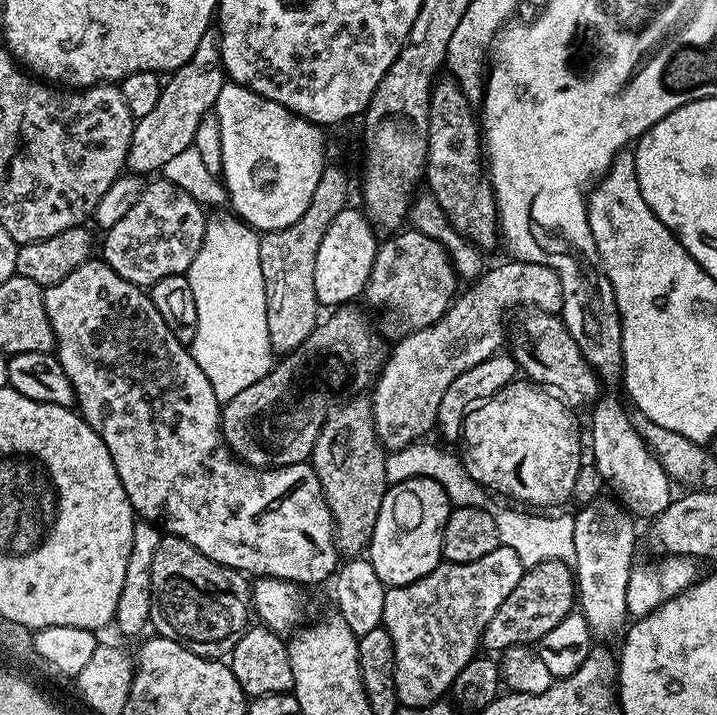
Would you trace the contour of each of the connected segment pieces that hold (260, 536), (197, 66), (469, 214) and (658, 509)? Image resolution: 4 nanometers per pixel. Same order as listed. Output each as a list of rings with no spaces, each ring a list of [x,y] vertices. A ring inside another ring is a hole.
[[[93,258],[78,266],[74,274],[66,274],[62,282],[45,288],[44,305],[46,318],[50,318],[50,326],[56,335],[54,354],[62,362],[62,370],[66,370],[66,378],[70,378],[74,386],[75,407],[87,424],[98,434],[98,438],[102,438],[106,450],[110,450],[110,458],[114,462],[114,470],[118,470],[122,490],[126,490],[133,513],[141,521],[159,522],[165,533],[190,542],[190,546],[206,554],[206,558],[227,568],[234,568],[252,578],[273,576],[279,580],[290,580],[293,584],[307,586],[307,584],[320,584],[324,579],[327,581],[335,573],[338,567],[336,527],[332,524],[330,506],[322,494],[322,482],[318,482],[318,474],[314,474],[311,463],[252,468],[233,456],[232,449],[224,440],[224,431],[220,428],[222,402],[214,394],[214,386],[210,386],[206,374],[202,374],[202,366],[198,366],[191,351],[182,342],[178,342],[178,338],[174,338],[162,314],[158,314],[158,306],[154,306],[151,295],[143,287],[132,285],[119,277],[108,264],[104,263],[103,259]]]
[[[206,35],[202,42],[198,42],[198,50],[194,50],[190,62],[177,68],[163,81],[154,110],[136,120],[127,167],[136,174],[159,173],[166,166],[166,162],[170,162],[170,158],[175,158],[182,154],[182,150],[193,147],[195,131],[204,116],[215,109],[218,90],[222,90],[224,83],[226,77],[224,66],[220,63],[220,45],[215,35]]]
[[[454,78],[437,79],[432,86],[432,93],[428,99],[428,153],[424,159],[423,179],[428,180],[427,191],[446,214],[449,222],[477,248],[487,250],[498,244],[498,217],[496,215],[496,196],[486,175],[486,160],[482,155],[482,128],[478,123],[478,116],[472,113],[468,105],[469,93],[460,87]]]
[[[596,400],[592,412],[591,463],[602,474],[611,495],[623,504],[633,517],[651,521],[662,514],[674,499],[673,481],[659,464],[659,458],[648,448],[633,424],[633,417],[616,400]]]

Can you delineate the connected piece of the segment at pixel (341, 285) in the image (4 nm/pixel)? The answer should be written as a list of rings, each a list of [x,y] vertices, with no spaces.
[[[349,206],[335,215],[330,226],[326,226],[322,243],[318,245],[318,258],[314,258],[314,290],[317,305],[348,306],[355,301],[352,300],[355,296],[365,295],[378,247],[377,229],[367,215],[359,207],[356,208]]]

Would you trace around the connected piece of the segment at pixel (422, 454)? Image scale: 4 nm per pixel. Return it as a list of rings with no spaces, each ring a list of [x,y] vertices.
[[[419,440],[416,441],[413,444],[408,444],[404,448],[398,448],[395,449],[394,451],[391,451],[386,457],[385,457],[385,462],[386,462],[386,480],[388,484],[394,485],[397,484],[398,482],[406,481],[409,480],[412,477],[428,477],[431,480],[434,480],[439,483],[440,486],[444,490],[446,490],[447,498],[449,500],[449,503],[452,504],[453,507],[455,508],[482,508],[486,510],[491,516],[494,516],[495,518],[495,526],[498,529],[498,538],[500,540],[500,543],[503,547],[512,549],[516,554],[518,554],[519,561],[522,562],[522,564],[525,566],[525,569],[527,568],[532,568],[534,565],[538,565],[546,560],[563,560],[563,561],[569,561],[573,554],[574,554],[574,520],[573,520],[573,515],[571,513],[567,514],[560,514],[558,516],[548,516],[552,514],[545,514],[542,512],[533,512],[534,514],[526,514],[524,512],[518,512],[512,508],[499,508],[499,506],[493,501],[495,500],[481,485],[474,481],[474,479],[470,478],[469,472],[464,468],[464,463],[461,460],[461,457],[459,455],[454,456],[450,452],[446,452],[432,444],[428,444],[429,441],[426,440]]]

